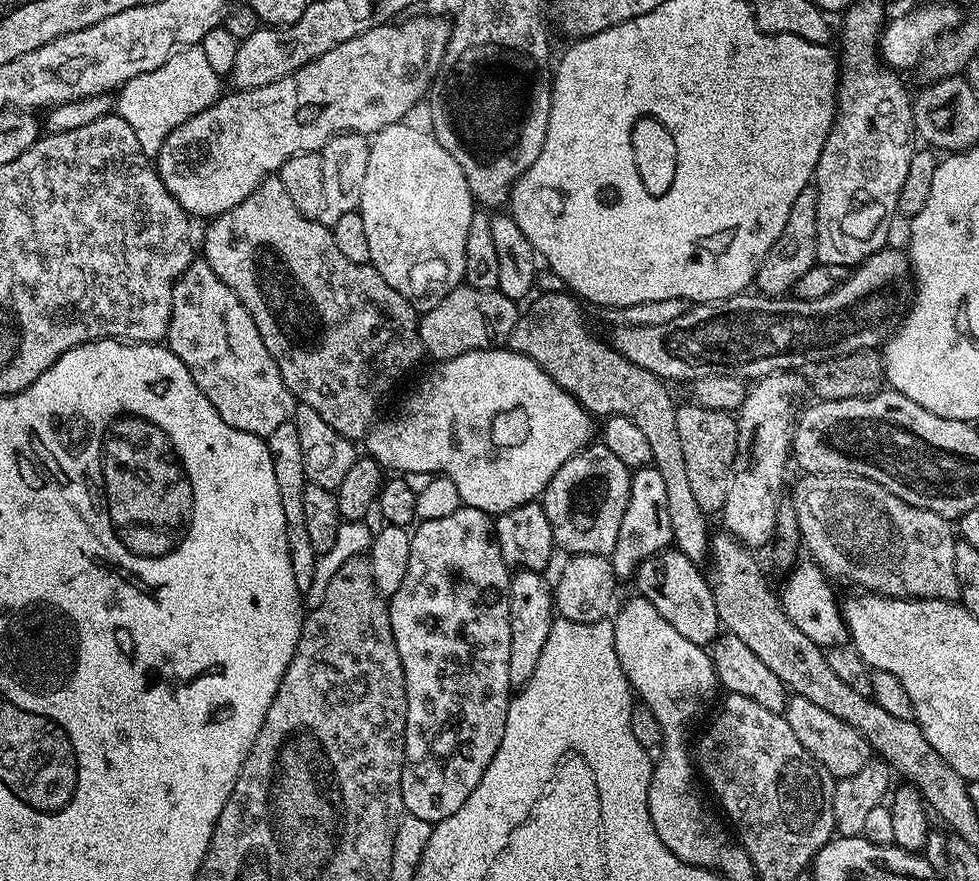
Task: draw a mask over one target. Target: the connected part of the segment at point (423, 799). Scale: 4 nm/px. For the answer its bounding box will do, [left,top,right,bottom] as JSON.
[388,506,511,825]

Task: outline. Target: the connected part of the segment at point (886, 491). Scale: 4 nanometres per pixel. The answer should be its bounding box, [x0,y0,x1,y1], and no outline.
[790,474,959,601]

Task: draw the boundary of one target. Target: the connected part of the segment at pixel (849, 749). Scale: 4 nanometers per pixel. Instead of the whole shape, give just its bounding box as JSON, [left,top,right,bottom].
[786,695,870,780]

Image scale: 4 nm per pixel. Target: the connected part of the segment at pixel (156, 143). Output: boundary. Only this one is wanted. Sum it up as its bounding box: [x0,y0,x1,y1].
[114,46,221,158]

